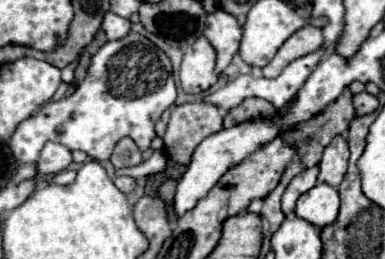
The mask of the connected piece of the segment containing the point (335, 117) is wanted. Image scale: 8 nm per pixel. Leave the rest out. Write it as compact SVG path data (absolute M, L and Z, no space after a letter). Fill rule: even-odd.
M345 90L321 116L315 116L315 120L309 120L307 124L297 126L299 130L291 130L283 134L283 140L287 144L297 144L301 162L305 166L317 166L321 160L321 154L325 146L337 136L349 130L349 124L355 118L353 108L353 94Z

